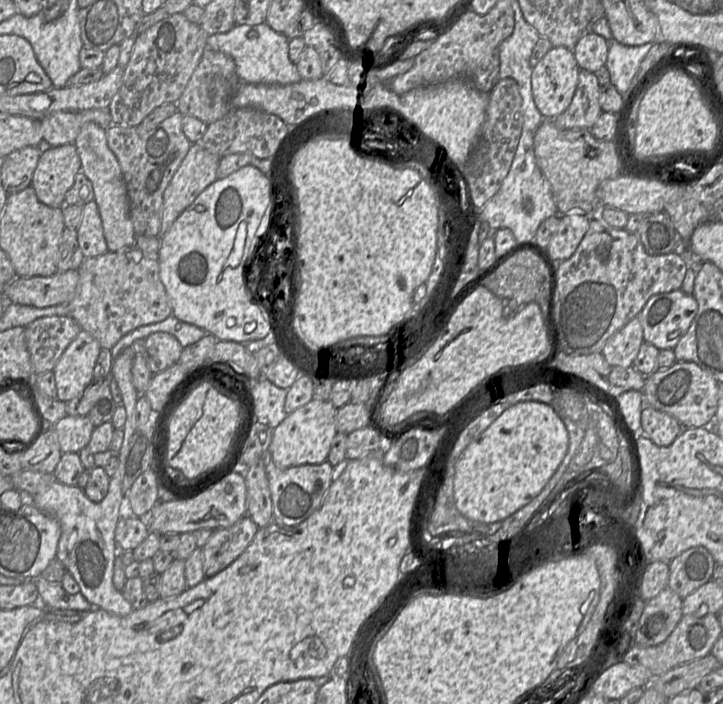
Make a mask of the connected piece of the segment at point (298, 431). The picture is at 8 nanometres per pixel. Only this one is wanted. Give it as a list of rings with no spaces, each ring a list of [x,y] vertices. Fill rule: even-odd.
[[[312,399],[287,414],[273,430],[272,440],[266,453],[267,460],[280,469],[303,464],[321,464],[326,461],[337,433],[336,413],[337,409],[329,400]]]

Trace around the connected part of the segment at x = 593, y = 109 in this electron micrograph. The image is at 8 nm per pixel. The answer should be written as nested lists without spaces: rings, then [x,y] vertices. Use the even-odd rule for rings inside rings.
[[[580,69],[570,105],[553,122],[560,129],[591,129],[601,112],[598,79],[594,72]]]

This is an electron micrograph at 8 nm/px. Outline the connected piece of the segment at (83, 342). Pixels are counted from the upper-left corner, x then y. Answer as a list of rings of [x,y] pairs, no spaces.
[[[81,330],[65,349],[52,372],[57,399],[69,402],[79,396],[93,379],[93,371],[102,350],[88,332]]]

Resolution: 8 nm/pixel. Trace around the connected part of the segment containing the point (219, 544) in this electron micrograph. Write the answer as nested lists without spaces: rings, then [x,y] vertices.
[[[246,515],[231,527],[213,531],[202,548],[205,577],[212,577],[229,566],[252,542],[258,529]]]

